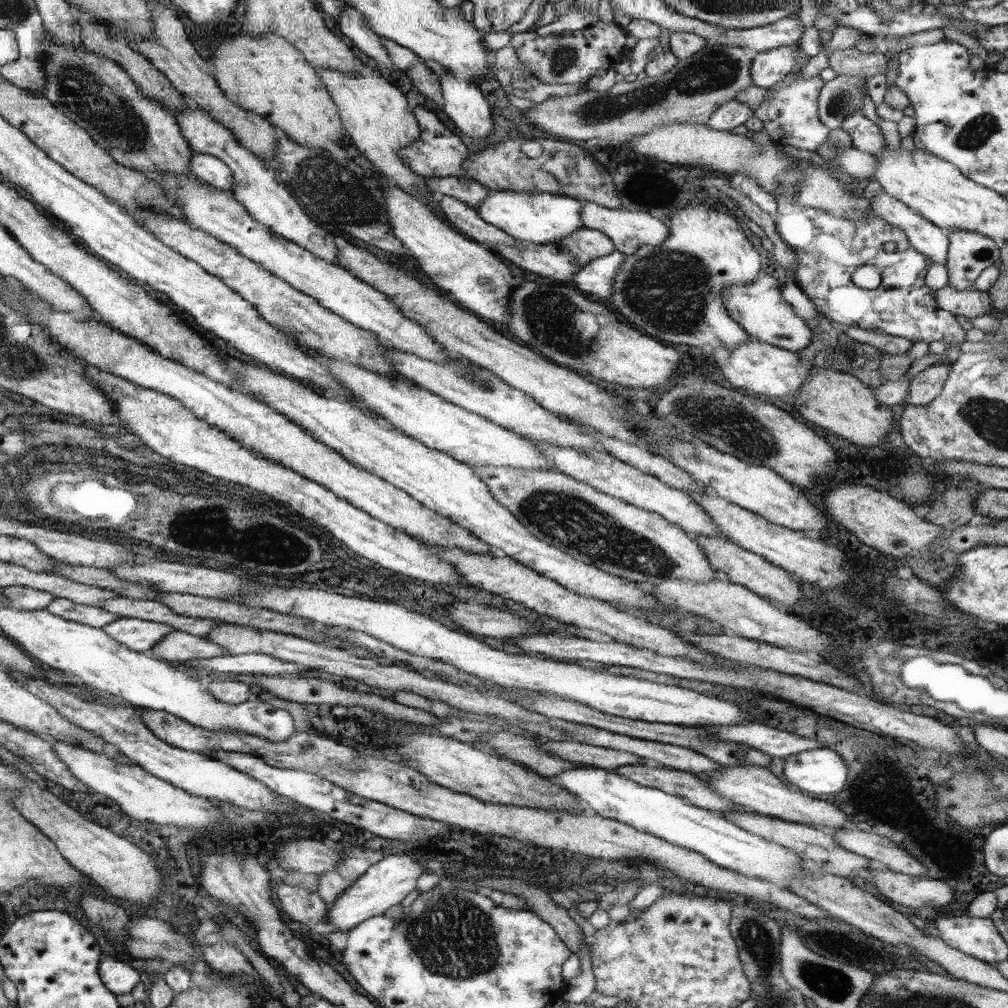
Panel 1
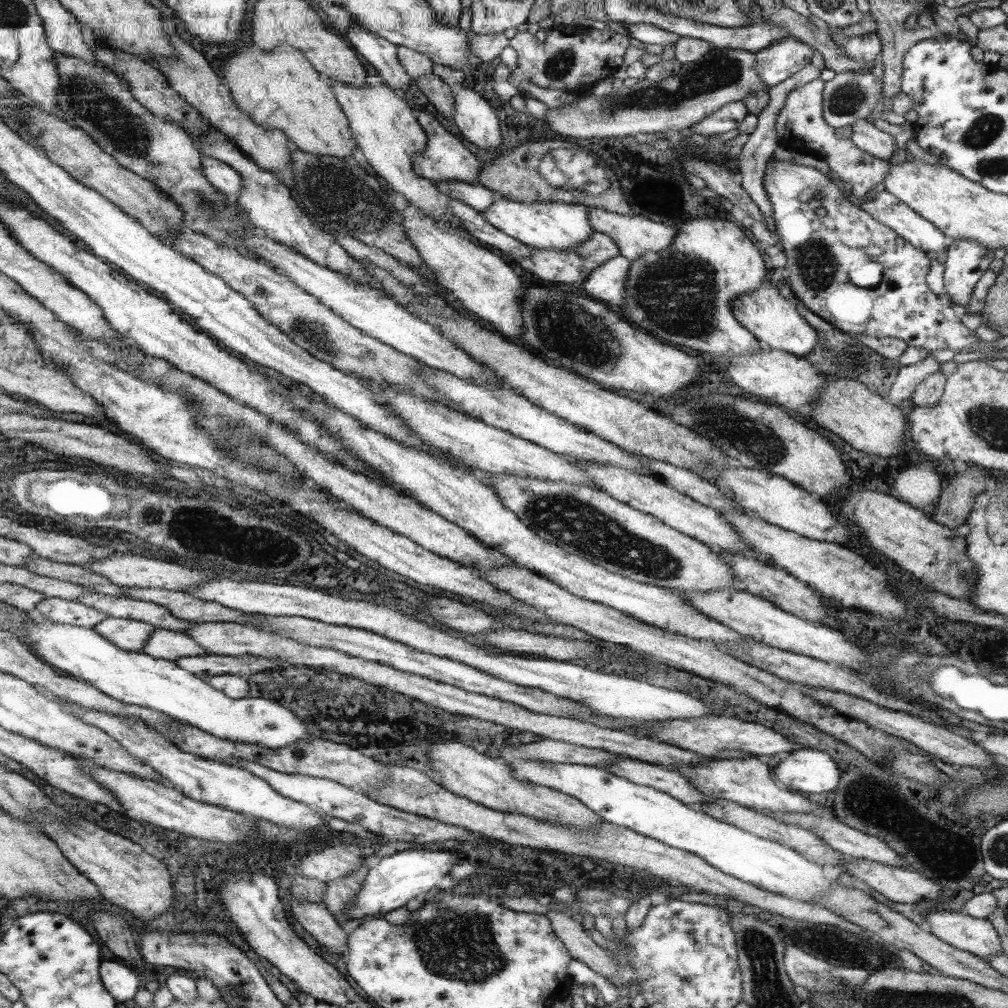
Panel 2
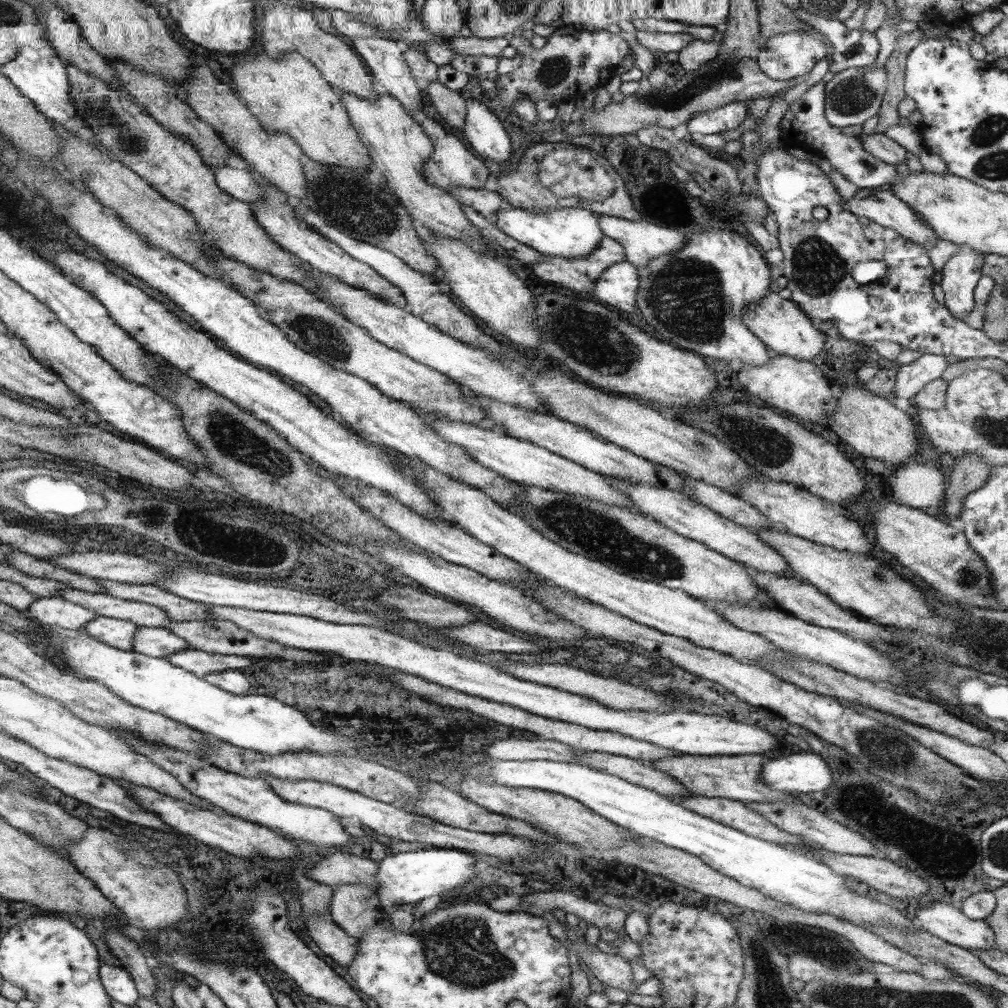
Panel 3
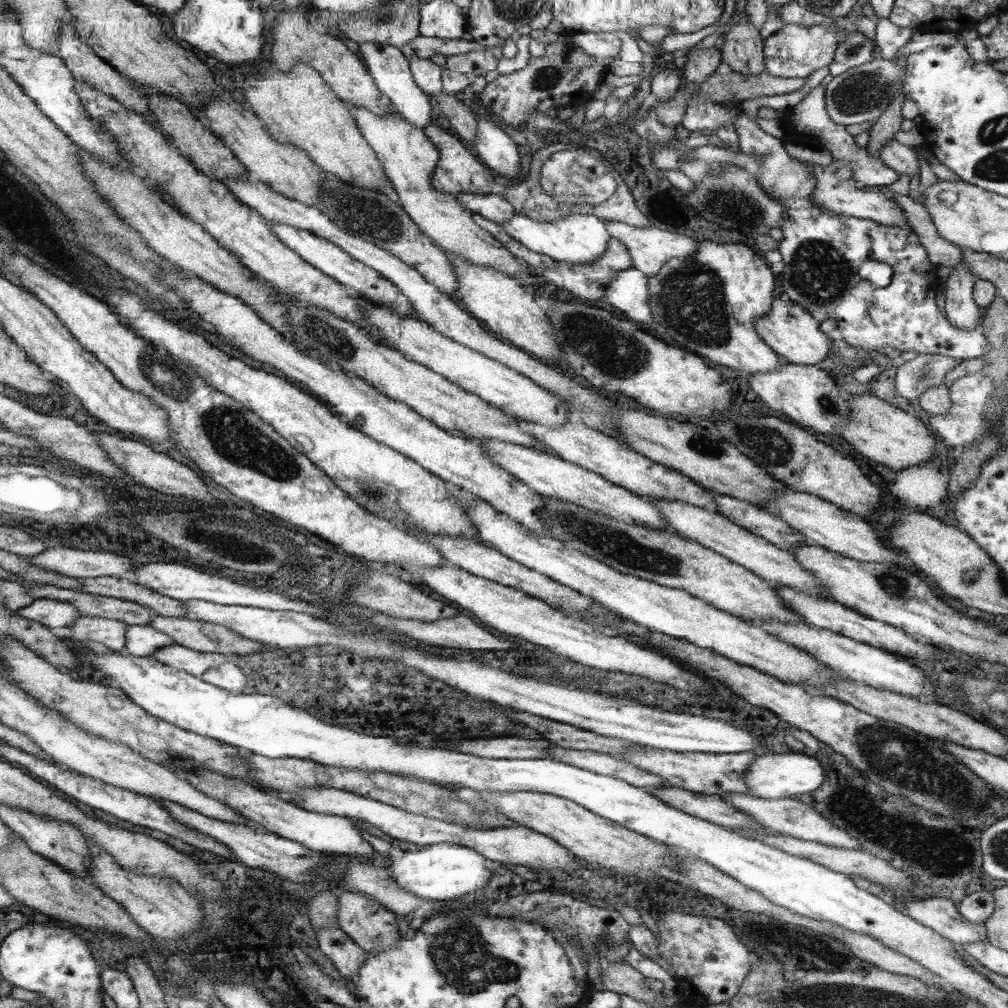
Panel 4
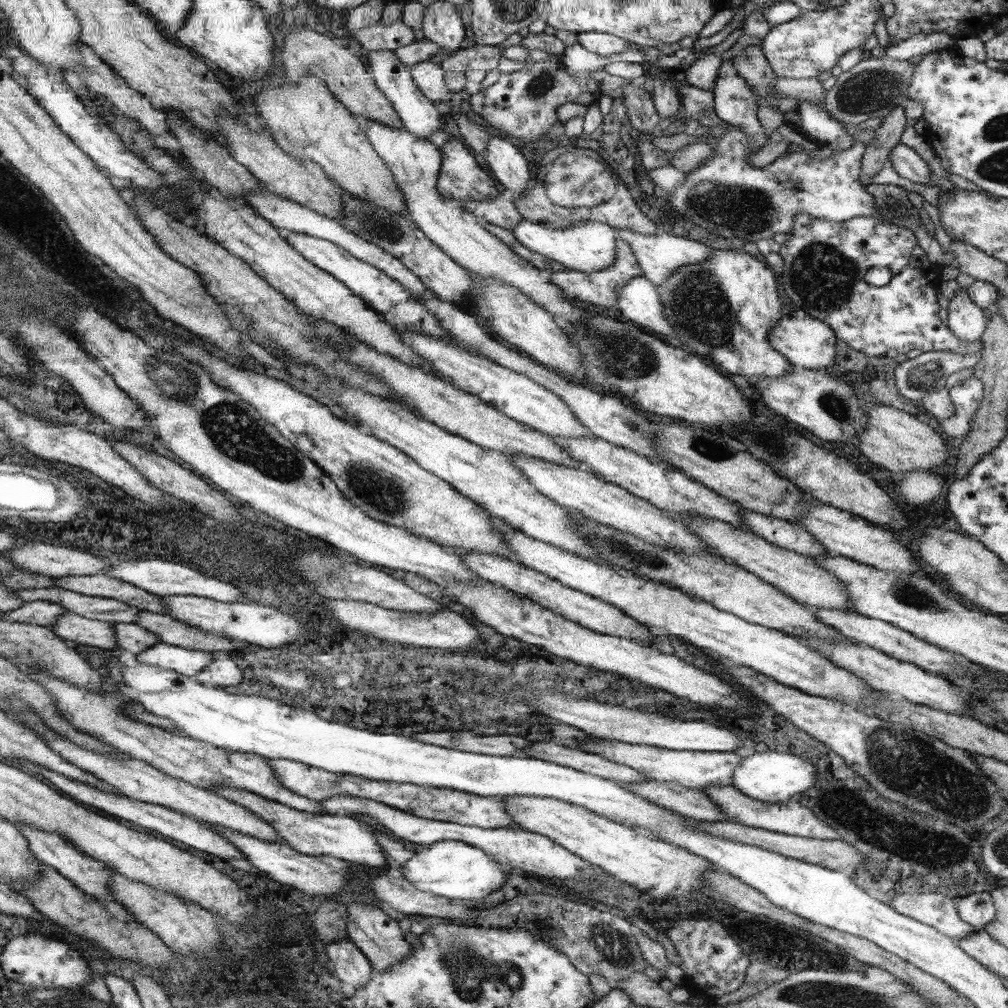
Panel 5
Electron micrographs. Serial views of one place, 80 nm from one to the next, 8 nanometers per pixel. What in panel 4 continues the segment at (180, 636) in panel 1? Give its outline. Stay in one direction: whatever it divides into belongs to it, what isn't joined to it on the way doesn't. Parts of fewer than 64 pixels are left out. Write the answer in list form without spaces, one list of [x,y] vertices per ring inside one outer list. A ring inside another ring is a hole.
[[[130,625],[125,647],[132,656],[153,656],[154,651],[172,643],[173,640],[168,635],[154,630],[149,625]]]

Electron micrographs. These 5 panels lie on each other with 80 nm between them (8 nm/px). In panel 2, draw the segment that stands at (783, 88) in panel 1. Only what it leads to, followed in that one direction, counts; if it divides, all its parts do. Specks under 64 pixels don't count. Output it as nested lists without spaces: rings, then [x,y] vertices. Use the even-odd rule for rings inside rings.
[[[820,79],[808,85],[798,87],[788,93],[786,103],[778,111],[774,130],[784,144],[804,146],[807,151],[821,156],[828,161],[831,170],[844,182],[852,186],[854,196],[872,194],[881,184],[886,173],[891,169],[889,161],[872,156],[852,144],[850,138],[836,136],[835,129],[827,124],[823,117],[822,92],[825,83]]]

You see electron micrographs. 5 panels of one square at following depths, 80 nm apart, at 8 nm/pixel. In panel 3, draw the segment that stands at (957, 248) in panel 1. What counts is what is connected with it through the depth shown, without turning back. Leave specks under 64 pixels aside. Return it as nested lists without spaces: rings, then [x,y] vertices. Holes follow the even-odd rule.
[[[964,245],[950,258],[942,272],[941,286],[945,292],[945,305],[960,320],[974,308],[974,289],[983,275],[983,253]]]

